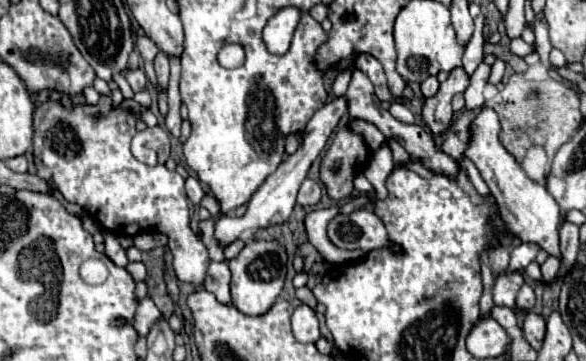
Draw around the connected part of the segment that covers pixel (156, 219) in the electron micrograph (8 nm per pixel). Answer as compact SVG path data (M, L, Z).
M101 96L97 106L75 106L71 112L61 106L61 102L47 100L35 110L33 116L33 156L37 176L47 180L51 188L59 190L67 202L75 202L85 212L89 212L107 232L115 232L115 236L135 236L143 232L161 232L169 238L169 248L173 252L173 268L181 282L203 286L207 276L209 252L201 242L199 234L191 230L189 218L189 204L185 194L185 180L177 174L167 170L165 166L147 166L137 162L129 150L131 138L135 136L135 122L139 120L141 106L135 100L123 100L117 108L113 106L109 96Z

